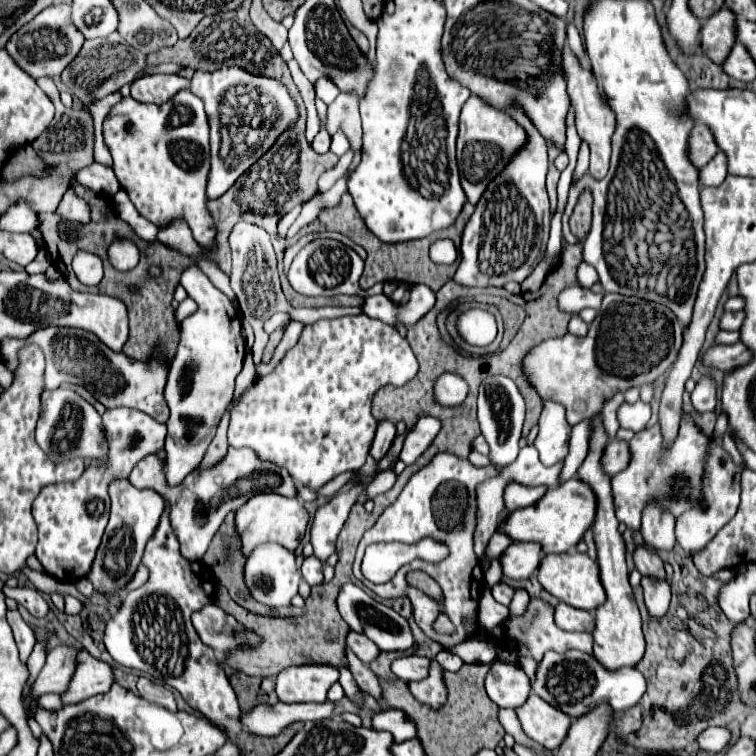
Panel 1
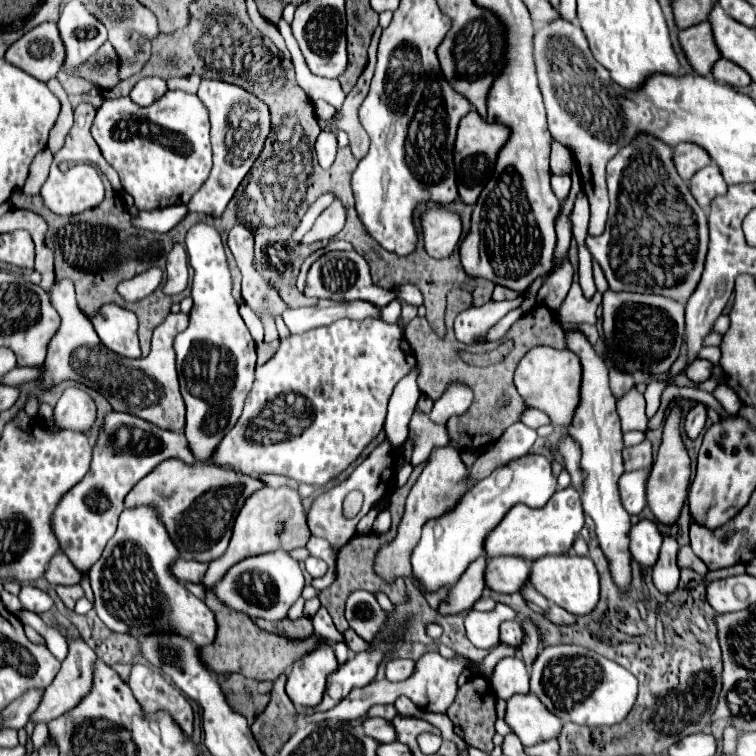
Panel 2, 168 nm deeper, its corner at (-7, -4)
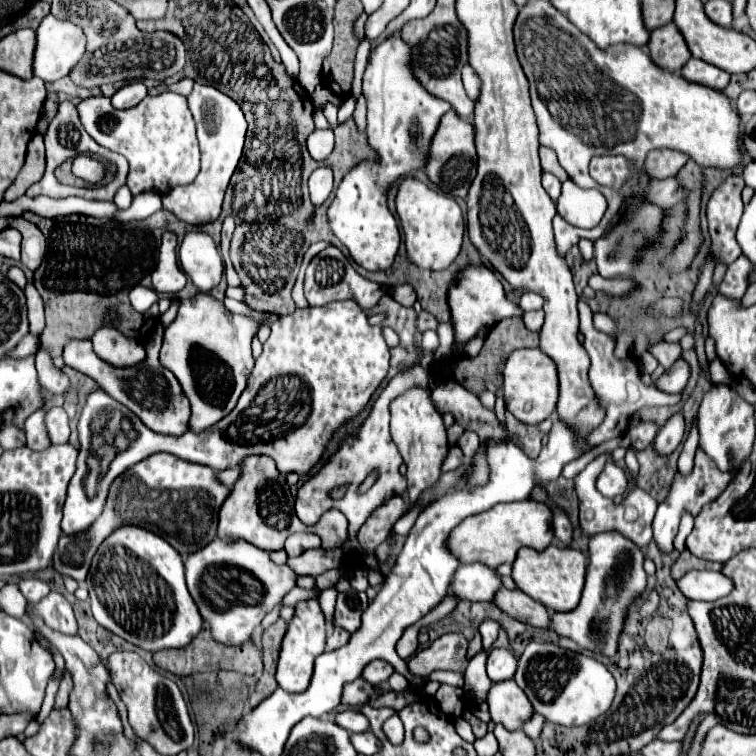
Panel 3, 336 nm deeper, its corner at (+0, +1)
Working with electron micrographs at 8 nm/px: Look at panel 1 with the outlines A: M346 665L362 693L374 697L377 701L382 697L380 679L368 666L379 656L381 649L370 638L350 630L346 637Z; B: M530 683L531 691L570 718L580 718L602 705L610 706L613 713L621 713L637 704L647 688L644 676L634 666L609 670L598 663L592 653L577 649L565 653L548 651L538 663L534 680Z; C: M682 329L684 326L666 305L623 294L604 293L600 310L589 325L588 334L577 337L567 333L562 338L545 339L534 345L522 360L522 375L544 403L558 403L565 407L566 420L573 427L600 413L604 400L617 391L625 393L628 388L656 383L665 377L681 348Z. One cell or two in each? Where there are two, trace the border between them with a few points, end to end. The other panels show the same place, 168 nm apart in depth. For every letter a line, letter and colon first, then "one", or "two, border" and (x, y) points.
A: two, border (346, 649), (350, 649), (367, 665)
B: one
C: one

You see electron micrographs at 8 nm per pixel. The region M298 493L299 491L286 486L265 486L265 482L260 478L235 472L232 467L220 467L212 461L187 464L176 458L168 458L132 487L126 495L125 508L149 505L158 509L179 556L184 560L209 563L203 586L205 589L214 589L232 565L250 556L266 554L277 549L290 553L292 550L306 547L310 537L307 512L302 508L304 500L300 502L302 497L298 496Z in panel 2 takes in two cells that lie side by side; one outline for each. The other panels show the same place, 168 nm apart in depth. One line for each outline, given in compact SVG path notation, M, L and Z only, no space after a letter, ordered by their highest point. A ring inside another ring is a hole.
M168 458L158 464L152 472L141 478L128 492L125 498L125 508L139 505L155 507L161 513L168 535L176 545L177 552L184 560L196 562L212 562L220 558L228 549L232 537L233 525L240 509L253 493L261 491L265 482L253 475L235 472L232 467L220 467L219 464L207 461L205 463L187 464L176 458Z
M265 486L246 500L234 522L228 549L220 558L209 562L203 579L205 589L214 589L232 565L250 556L266 554L277 549L290 553L292 550L306 547L310 537L307 512L302 508L304 500L300 502L302 497L298 496L298 493L299 491L286 486L280 488Z

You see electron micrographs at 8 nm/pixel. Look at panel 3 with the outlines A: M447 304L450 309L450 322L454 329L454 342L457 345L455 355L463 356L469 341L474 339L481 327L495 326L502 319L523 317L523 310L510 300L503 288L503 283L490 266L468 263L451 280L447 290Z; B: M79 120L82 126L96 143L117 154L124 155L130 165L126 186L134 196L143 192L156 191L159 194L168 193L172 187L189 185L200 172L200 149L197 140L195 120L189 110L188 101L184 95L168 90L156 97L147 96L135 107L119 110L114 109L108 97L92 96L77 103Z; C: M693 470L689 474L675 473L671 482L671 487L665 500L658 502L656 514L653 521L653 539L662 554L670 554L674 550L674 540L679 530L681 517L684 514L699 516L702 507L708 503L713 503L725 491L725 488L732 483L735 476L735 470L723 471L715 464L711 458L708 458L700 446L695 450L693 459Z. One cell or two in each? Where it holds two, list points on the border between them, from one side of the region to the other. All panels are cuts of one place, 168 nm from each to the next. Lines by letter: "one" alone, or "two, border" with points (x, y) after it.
A: one
B: one
C: one

